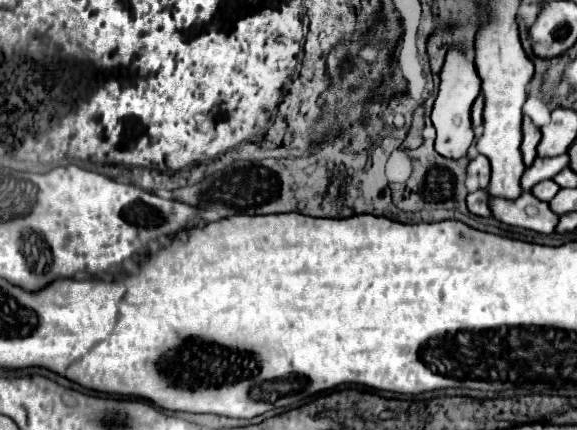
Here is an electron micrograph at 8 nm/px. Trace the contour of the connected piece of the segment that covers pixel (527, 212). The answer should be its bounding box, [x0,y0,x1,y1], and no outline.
[489,192,557,234]

